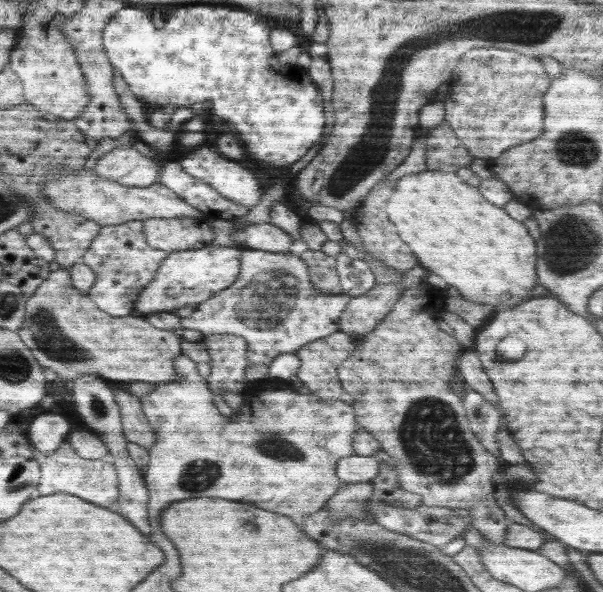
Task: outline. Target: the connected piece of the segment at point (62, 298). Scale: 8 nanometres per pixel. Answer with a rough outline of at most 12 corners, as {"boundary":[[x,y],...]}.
{"boundary":[[53,271],[16,330],[71,380],[180,379],[181,331],[115,317]]}

